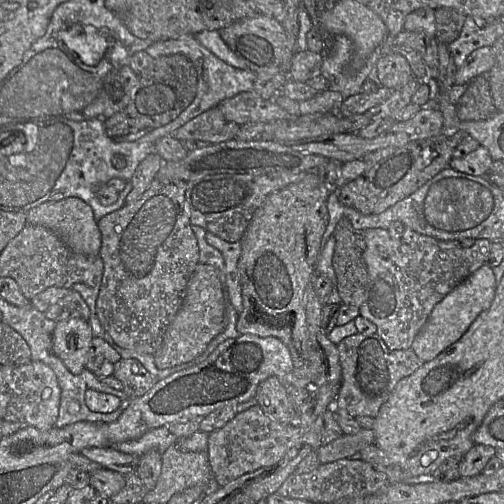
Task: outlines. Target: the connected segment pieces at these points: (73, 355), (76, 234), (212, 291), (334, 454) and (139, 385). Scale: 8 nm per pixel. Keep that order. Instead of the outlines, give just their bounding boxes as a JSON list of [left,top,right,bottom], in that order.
[[53,318,93,374],[26,197,101,256],[153,264,226,369],[317,429,375,464],[112,358,154,399]]

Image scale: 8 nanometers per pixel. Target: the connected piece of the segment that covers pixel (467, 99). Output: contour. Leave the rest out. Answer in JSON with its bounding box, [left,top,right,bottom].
[456,76,498,121]

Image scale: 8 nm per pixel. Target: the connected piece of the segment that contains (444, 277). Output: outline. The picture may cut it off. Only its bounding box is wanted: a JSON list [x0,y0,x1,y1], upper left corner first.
[359,229,492,350]

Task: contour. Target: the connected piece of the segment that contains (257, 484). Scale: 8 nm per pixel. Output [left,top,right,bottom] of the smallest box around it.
[243,445,314,501]

